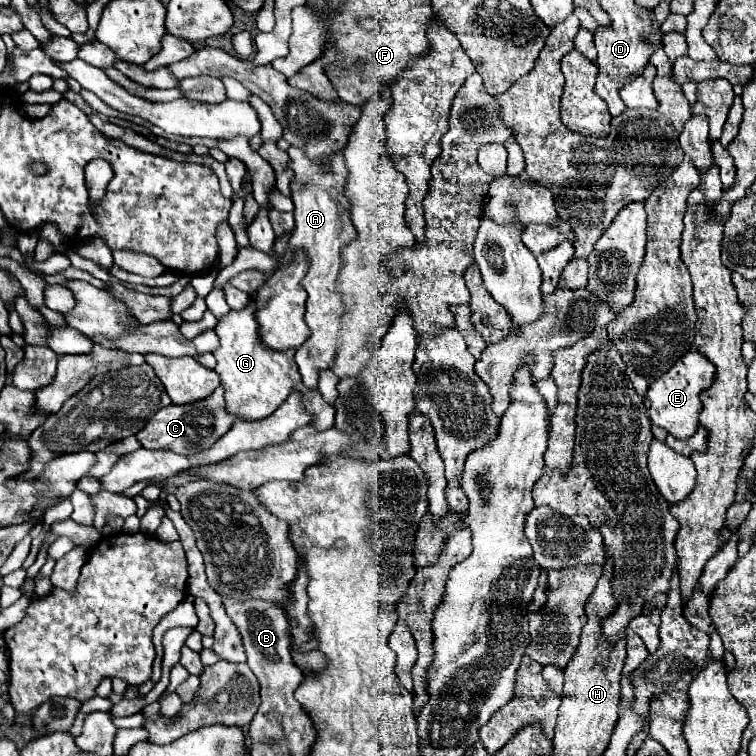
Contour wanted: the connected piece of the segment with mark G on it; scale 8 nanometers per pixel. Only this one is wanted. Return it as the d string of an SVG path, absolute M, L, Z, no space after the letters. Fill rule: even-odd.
M251 298L243 310L231 310L219 324L215 326L215 334L219 336L221 346L213 352L217 358L215 372L221 376L221 384L225 386L227 410L237 414L241 420L261 420L273 414L283 400L291 394L291 390L299 390L305 396L307 410L315 416L313 424L319 430L331 428L335 422L335 408L327 404L319 390L311 390L303 384L299 376L299 368L295 364L295 350L291 352L271 352L259 340L259 324L255 320L255 300Z

